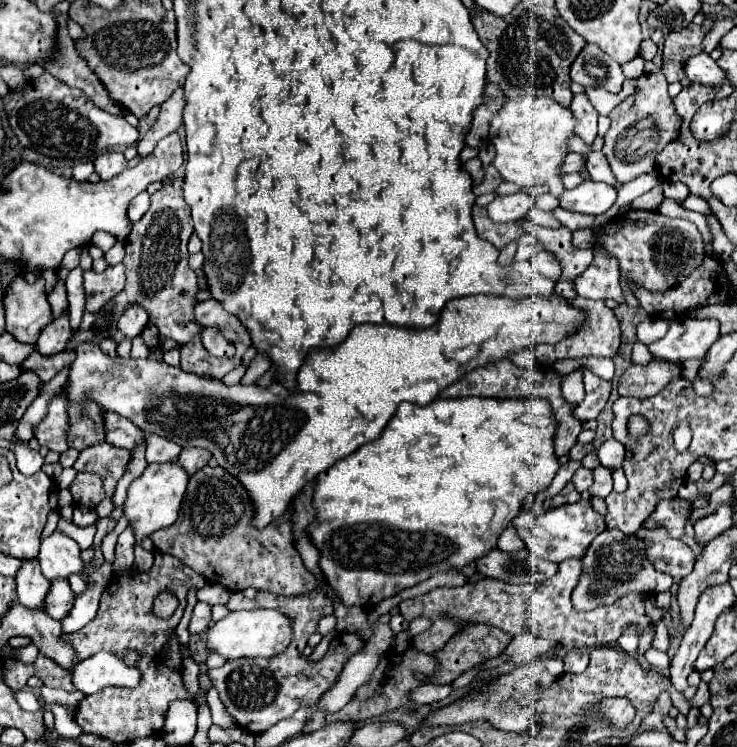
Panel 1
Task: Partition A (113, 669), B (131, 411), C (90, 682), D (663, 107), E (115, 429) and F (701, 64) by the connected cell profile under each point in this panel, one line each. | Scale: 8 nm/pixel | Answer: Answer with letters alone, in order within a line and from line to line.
A C
B
D
E
F

